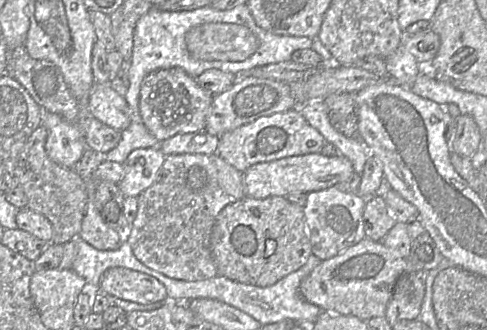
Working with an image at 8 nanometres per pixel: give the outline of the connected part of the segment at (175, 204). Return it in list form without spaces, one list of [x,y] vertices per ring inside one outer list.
[[[217,153],[167,155],[160,171],[158,172],[155,182],[138,196],[137,215],[133,223],[126,230],[124,240],[130,244],[134,255],[139,261],[141,261],[147,267],[158,271],[169,278],[183,281],[201,281],[213,278],[218,275],[217,268],[211,253],[211,233],[215,224],[215,220],[223,208],[242,199],[245,196],[244,172],[237,170]]]

